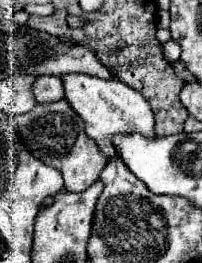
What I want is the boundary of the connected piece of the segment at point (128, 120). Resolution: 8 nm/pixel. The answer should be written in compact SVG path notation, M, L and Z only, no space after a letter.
M65 74L61 76L61 80L65 88L65 100L83 118L87 136L99 142L99 148L103 150L103 154L107 154L107 158L115 158L115 152L111 150L111 142L107 142L111 134L137 132L137 134L147 134L147 138L155 136L153 130L155 118L151 106L139 92L135 92L127 84L119 80L103 80L89 74Z

